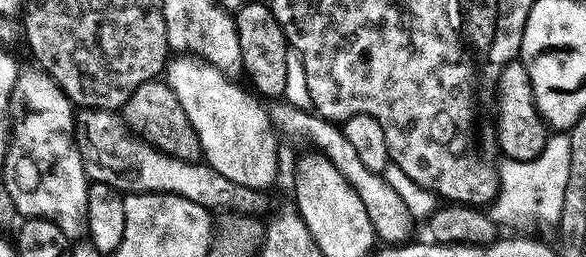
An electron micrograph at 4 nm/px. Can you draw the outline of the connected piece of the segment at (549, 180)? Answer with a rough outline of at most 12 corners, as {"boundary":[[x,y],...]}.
{"boundary":[[568,134],[531,161],[505,159],[498,224],[557,221],[570,172]]}

